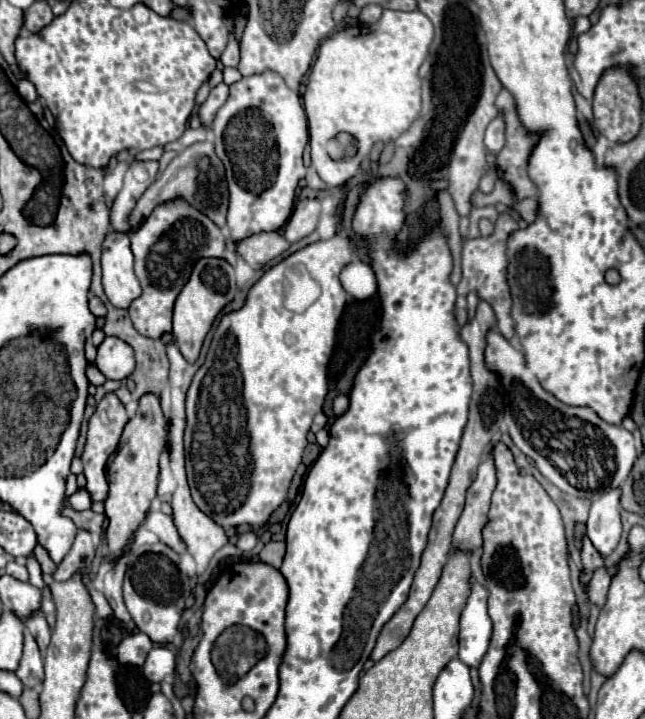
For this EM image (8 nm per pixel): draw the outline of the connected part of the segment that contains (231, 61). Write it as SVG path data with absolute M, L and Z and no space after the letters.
M231 34L231 38L229 38L229 44L227 44L227 48L225 48L225 52L221 54L221 58L219 58L219 60L223 62L223 66L237 68L237 64L239 64L239 44L235 42L233 34Z

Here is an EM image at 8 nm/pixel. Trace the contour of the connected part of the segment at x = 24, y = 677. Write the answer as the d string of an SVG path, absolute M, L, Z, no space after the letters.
M25 630L23 658L21 658L15 674L23 682L23 686L27 686L27 688L35 688L43 682L43 658L41 658L41 652L39 652L35 638L27 630Z

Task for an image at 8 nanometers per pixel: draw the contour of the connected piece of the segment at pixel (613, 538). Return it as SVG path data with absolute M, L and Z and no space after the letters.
M615 488L591 504L587 536L605 558L621 538L621 488Z

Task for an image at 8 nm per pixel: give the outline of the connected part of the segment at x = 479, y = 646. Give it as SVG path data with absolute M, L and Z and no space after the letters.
M473 576L469 578L471 594L461 612L461 630L459 630L459 660L467 666L479 666L483 654L487 652L491 638L491 618L487 614L487 594L485 586L479 584Z

